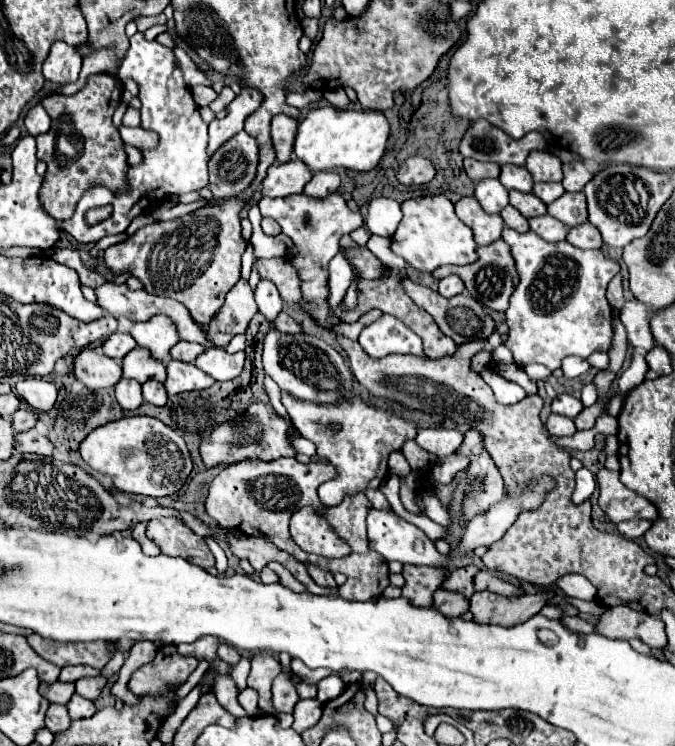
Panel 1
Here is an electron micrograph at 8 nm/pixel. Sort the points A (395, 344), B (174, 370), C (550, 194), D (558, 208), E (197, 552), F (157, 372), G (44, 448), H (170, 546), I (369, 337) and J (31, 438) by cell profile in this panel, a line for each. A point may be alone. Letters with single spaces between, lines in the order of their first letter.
A I
B
C
D
E H
F
G J

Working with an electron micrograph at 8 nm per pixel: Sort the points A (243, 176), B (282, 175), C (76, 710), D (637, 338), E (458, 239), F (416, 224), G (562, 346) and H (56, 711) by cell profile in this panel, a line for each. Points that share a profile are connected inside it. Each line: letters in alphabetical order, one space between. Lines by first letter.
A
B
C
D
E F
G
H

